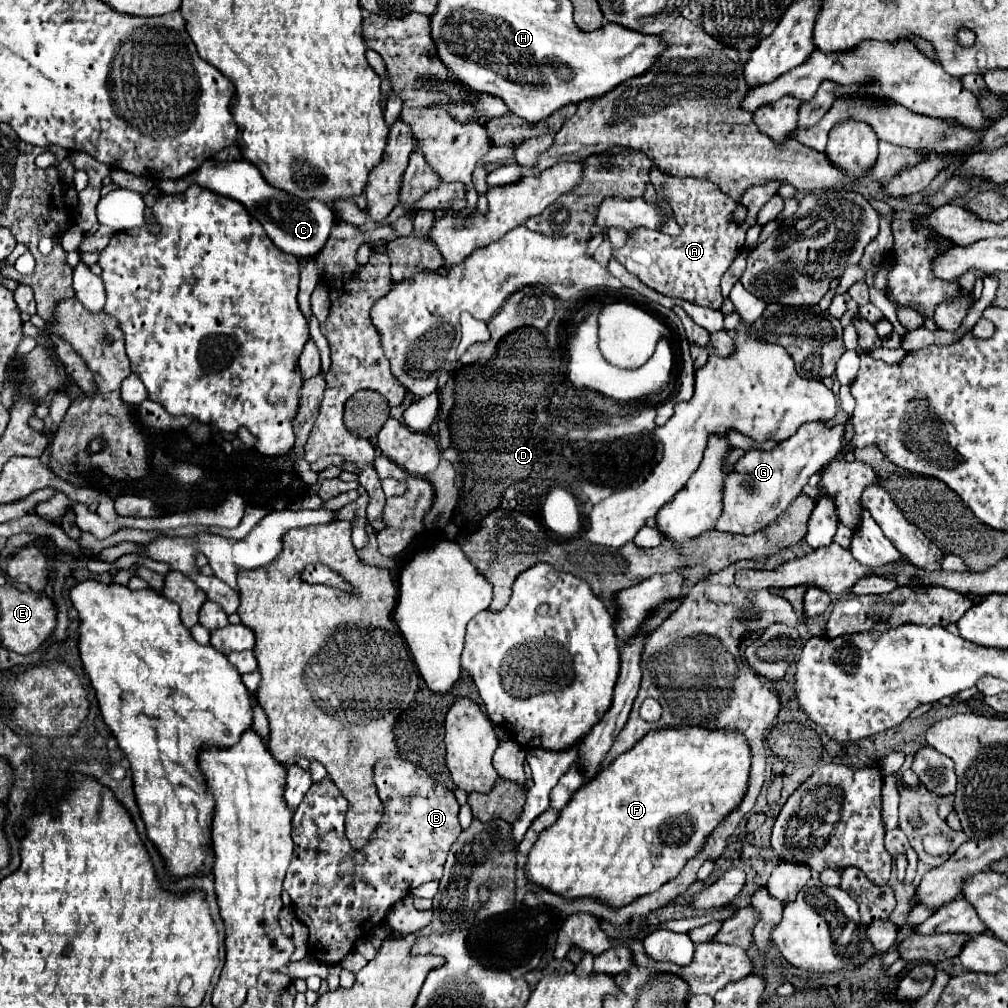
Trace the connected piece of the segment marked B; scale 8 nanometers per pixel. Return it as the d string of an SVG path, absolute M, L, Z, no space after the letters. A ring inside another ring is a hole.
M400 757L380 759L376 787L386 813L366 843L366 851L352 849L344 837L346 799L330 777L312 783L292 817L294 857L284 889L290 893L298 921L310 931L308 957L318 963L338 965L358 939L368 937L372 927L384 923L392 905L418 885L440 881L446 855L462 833L454 793L436 783L420 765Z

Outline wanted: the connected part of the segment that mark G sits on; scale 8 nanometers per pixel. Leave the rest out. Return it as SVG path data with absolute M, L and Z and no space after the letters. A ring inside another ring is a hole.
M802 425L796 435L774 445L770 451L748 449L724 477L722 491L722 515L718 517L714 531L722 533L756 533L770 525L778 513L782 513L798 493L802 493L808 479L818 473L828 461L842 453L844 427L828 425Z

